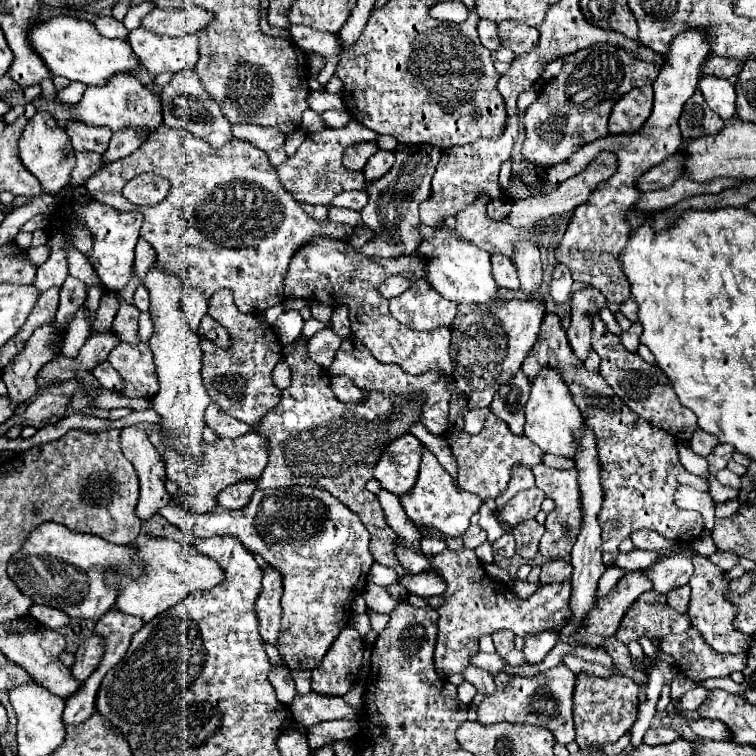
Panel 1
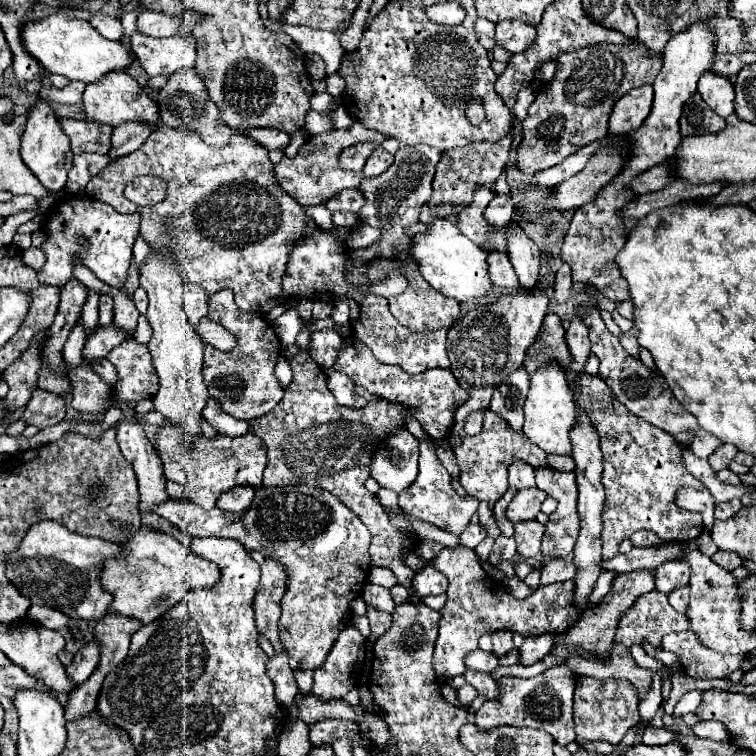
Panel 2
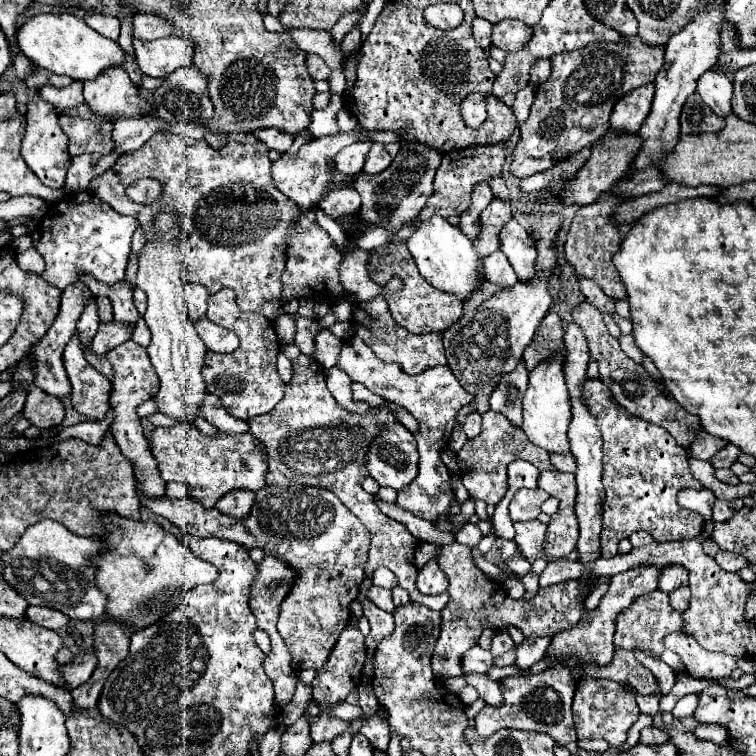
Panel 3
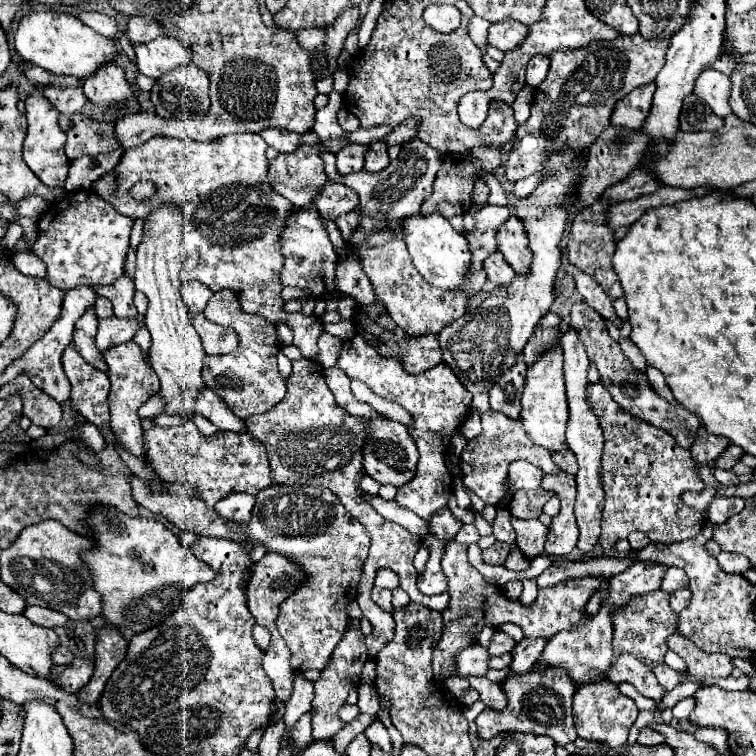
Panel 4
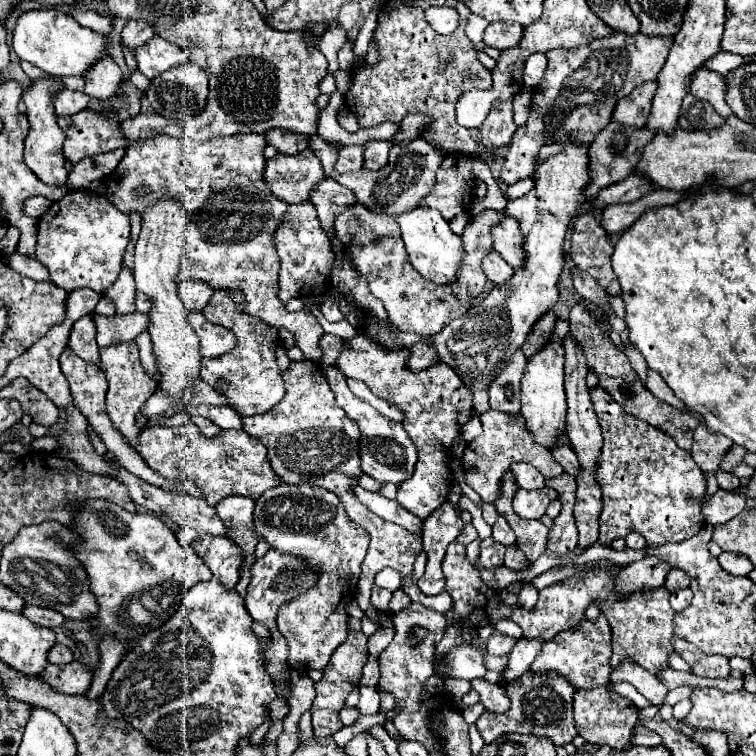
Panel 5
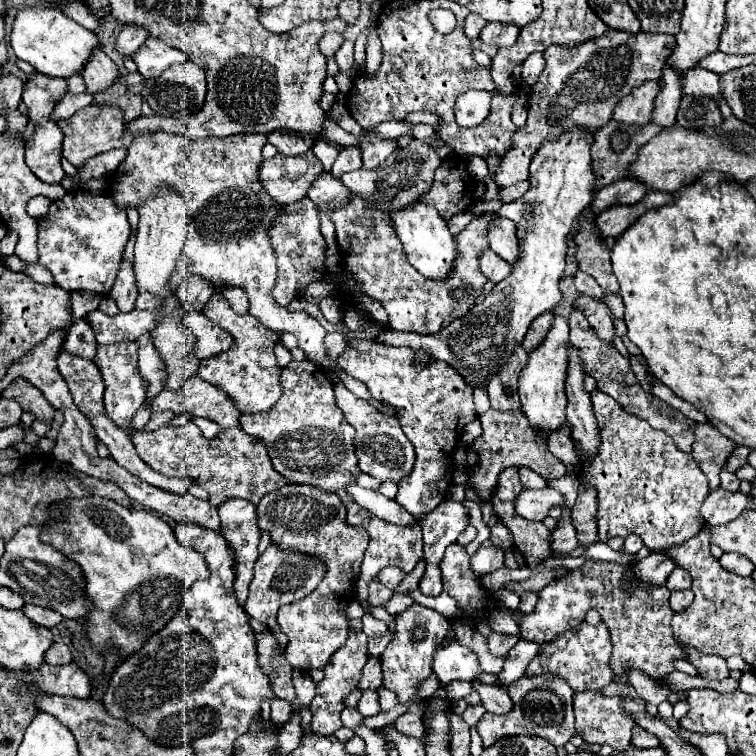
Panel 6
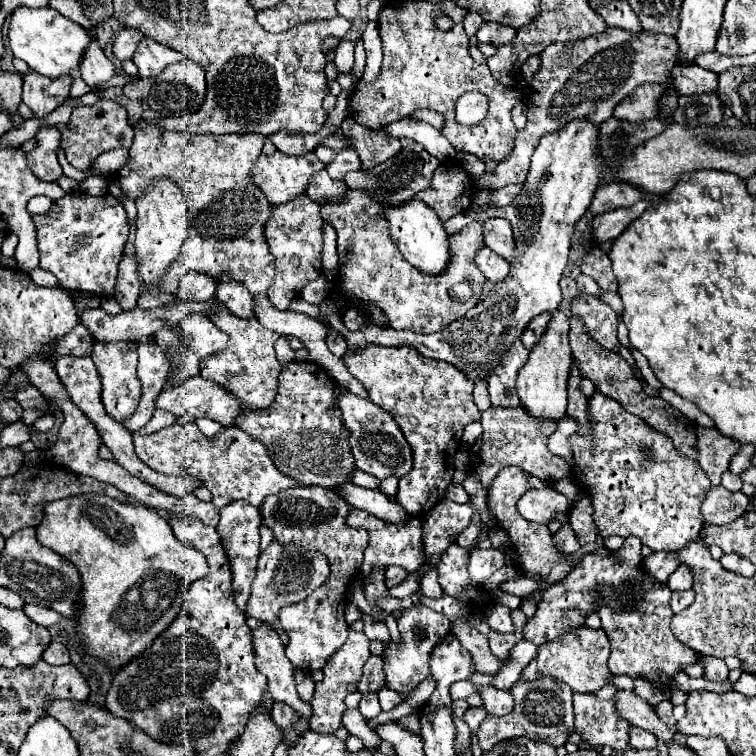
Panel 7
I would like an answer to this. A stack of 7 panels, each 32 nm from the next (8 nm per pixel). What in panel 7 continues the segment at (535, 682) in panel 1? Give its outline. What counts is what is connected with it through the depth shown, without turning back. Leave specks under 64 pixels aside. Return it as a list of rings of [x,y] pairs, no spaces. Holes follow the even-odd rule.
[[[542,676],[534,682],[526,682],[526,680],[518,680],[512,686],[512,696],[514,696],[514,710],[508,716],[486,716],[484,722],[478,728],[478,740],[480,740],[480,748],[484,752],[488,752],[496,742],[500,740],[508,740],[508,738],[518,738],[518,736],[526,736],[526,738],[538,738],[544,740],[552,746],[564,746],[568,742],[568,736],[574,732],[574,712],[572,712],[572,690],[568,688],[568,684]]]

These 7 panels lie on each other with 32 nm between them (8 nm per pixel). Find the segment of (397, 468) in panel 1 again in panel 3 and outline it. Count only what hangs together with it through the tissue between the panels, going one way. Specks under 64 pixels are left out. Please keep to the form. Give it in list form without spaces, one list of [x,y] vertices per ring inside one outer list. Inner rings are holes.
[[[392,424],[372,442],[368,452],[368,472],[380,486],[390,486],[394,490],[406,488],[418,474],[418,448],[414,436],[402,426]]]

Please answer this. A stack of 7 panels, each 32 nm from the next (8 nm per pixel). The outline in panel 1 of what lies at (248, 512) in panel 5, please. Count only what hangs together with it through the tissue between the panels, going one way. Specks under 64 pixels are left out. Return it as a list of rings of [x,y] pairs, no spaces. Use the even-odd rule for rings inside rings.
[[[240,480],[240,482],[224,488],[218,494],[218,504],[222,508],[228,508],[228,510],[244,508],[244,504],[248,504],[248,498],[252,496],[254,490],[256,490],[256,482],[254,480]]]

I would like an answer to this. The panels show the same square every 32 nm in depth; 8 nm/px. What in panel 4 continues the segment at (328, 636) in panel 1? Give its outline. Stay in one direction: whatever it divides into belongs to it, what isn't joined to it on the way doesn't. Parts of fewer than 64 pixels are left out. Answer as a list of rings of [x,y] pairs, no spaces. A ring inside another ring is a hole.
[[[132,476],[130,480],[136,502],[150,512],[178,524],[180,530],[236,540],[250,546],[262,544],[266,552],[276,552],[296,562],[304,570],[306,580],[288,600],[280,604],[278,632],[292,652],[292,668],[296,672],[308,668],[322,670],[328,664],[332,650],[336,648],[348,626],[348,604],[356,598],[356,588],[360,584],[362,566],[370,546],[366,528],[356,518],[346,514],[344,504],[330,490],[324,490],[320,486],[270,486],[266,490],[260,490],[250,522],[240,528],[238,524],[230,526],[230,520],[218,516],[214,508],[204,506],[200,498],[180,498],[166,492],[150,494],[140,478]]]

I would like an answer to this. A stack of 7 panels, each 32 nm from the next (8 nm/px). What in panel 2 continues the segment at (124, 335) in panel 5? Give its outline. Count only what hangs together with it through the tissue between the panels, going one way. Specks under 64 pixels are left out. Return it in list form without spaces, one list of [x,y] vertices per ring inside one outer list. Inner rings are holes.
[[[116,326],[112,328],[98,328],[92,336],[88,336],[84,350],[82,350],[82,360],[84,364],[92,366],[94,360],[102,360],[108,356],[112,348],[124,342],[124,332],[120,332]]]

